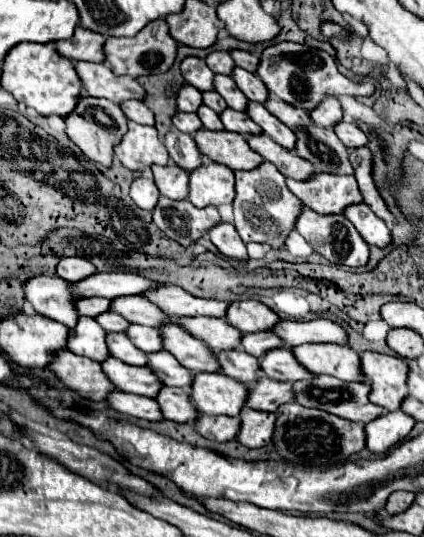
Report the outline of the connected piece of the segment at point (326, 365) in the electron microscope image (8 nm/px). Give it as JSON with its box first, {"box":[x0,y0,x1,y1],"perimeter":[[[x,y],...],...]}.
{"box":[294,343,364,383],"perimeter":[[[312,343],[294,347],[296,359],[316,375],[332,375],[342,381],[364,383],[364,373],[360,369],[360,357],[350,347],[340,347],[334,343]]]}

